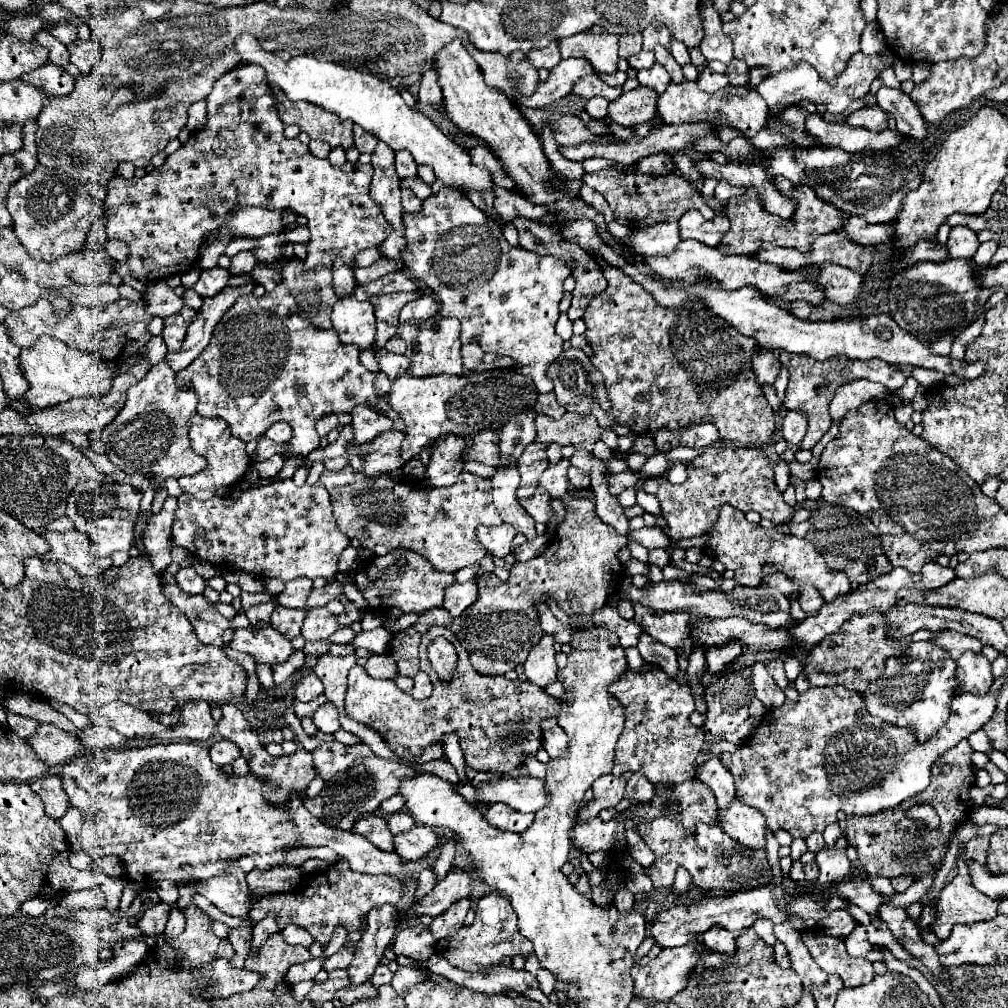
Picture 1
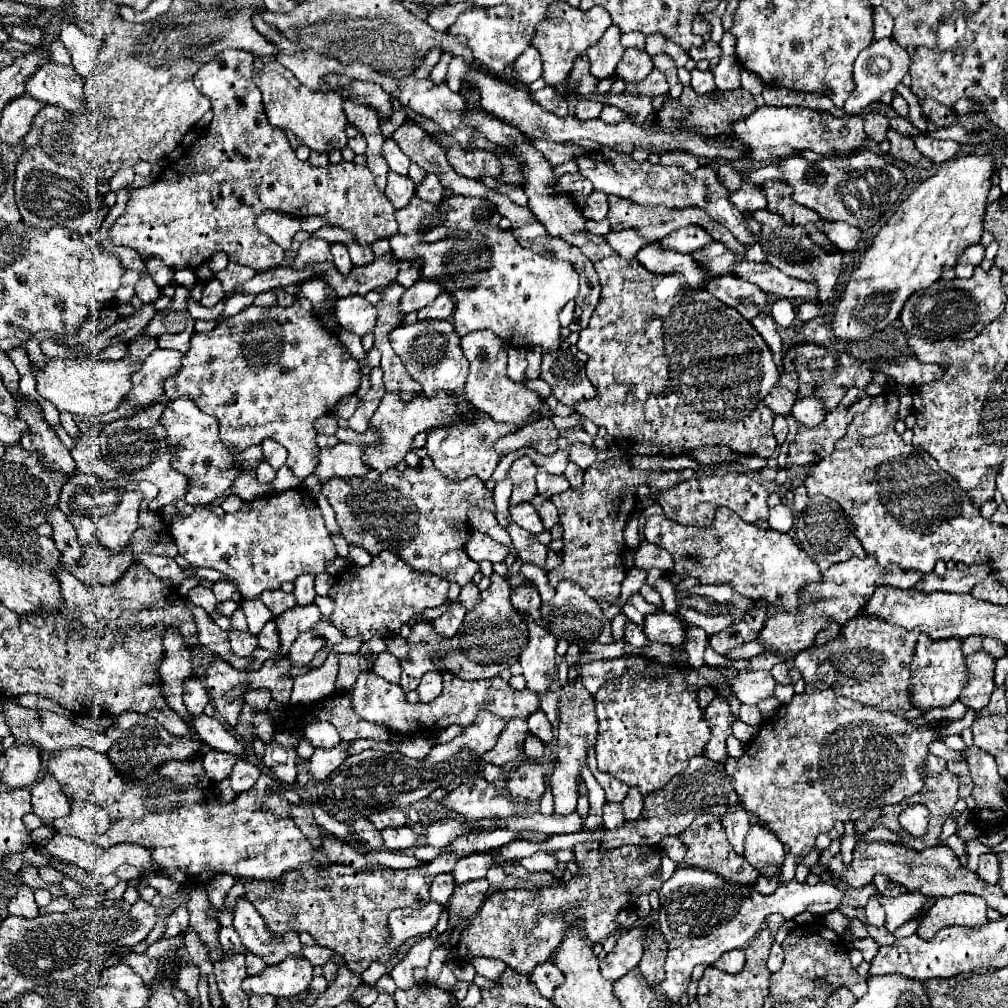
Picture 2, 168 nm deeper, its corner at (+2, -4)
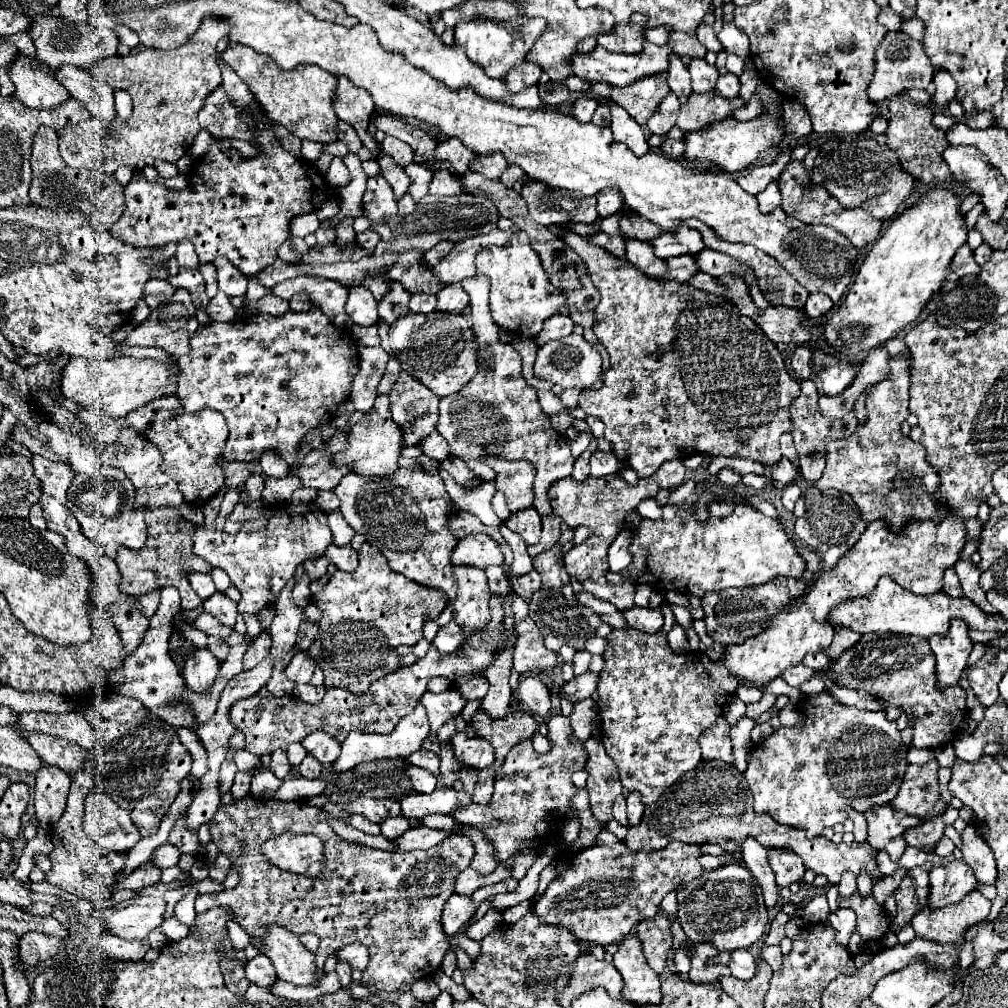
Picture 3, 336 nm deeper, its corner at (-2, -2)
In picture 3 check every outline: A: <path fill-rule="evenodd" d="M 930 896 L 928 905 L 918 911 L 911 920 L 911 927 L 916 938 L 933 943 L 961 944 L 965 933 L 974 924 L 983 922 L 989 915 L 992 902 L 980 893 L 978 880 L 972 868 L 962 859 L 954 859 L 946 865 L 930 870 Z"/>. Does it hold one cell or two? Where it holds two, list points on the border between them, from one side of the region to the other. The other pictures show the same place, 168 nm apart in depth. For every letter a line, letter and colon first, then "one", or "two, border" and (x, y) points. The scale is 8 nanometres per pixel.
A: two, border (977, 887), (958, 902), (952, 902), (944, 906), (926, 906)

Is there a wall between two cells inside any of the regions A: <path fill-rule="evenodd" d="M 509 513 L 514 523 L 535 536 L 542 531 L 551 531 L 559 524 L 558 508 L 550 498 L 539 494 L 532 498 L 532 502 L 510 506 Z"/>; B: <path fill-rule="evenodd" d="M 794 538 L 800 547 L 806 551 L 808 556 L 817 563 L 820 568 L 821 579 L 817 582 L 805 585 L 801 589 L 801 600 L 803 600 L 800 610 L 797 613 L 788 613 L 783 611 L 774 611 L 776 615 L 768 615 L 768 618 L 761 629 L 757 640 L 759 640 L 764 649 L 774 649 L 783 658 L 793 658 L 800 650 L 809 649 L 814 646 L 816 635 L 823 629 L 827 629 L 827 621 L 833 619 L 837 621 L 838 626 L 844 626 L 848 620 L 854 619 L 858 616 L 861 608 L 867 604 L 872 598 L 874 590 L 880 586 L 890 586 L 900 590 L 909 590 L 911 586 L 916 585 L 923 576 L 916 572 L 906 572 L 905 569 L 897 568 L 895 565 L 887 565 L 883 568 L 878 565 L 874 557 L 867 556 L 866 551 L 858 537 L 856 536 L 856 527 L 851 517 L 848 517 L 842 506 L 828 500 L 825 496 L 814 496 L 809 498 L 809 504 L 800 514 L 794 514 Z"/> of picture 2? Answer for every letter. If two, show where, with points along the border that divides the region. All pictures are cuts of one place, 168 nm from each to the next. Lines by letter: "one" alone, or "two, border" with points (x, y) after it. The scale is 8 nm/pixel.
A: two, border (531, 502), (538, 516), (545, 530)
B: two, border (867, 556), (862, 558), (851, 556), (847, 560), (832, 564), (821, 574)

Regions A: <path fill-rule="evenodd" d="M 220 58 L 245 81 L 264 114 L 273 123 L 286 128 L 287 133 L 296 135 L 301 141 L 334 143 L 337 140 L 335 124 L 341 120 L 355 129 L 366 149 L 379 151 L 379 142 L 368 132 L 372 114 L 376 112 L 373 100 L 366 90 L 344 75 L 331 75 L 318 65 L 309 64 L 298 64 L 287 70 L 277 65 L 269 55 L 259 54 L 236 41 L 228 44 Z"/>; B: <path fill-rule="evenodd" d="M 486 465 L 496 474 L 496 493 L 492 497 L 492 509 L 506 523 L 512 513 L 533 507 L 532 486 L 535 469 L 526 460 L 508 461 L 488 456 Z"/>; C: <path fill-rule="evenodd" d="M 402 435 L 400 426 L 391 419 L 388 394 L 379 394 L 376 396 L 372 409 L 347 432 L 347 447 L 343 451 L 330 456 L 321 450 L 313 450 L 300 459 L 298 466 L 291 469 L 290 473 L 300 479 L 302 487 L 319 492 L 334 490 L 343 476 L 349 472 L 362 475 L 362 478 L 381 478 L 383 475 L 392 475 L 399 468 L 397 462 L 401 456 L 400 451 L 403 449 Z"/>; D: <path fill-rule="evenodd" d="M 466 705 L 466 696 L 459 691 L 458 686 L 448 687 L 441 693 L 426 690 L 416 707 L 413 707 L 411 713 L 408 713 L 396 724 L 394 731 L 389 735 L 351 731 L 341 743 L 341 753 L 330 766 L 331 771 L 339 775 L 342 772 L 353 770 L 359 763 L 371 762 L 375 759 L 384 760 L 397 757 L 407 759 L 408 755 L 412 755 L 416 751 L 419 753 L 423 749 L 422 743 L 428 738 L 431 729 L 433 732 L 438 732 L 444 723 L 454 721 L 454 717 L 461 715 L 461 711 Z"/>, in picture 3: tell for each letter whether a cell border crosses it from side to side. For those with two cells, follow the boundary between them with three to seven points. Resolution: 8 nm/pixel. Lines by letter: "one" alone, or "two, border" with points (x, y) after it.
A: two, border (337, 76), (332, 103), (334, 114), (338, 120)
B: two, border (496, 491), (498, 490), (503, 495), (506, 506), (512, 512)
C: two, border (331, 456), (330, 460), (335, 465), (345, 465), (351, 471)
D: two, border (421, 700), (420, 702), (425, 708), (426, 718), (431, 728)

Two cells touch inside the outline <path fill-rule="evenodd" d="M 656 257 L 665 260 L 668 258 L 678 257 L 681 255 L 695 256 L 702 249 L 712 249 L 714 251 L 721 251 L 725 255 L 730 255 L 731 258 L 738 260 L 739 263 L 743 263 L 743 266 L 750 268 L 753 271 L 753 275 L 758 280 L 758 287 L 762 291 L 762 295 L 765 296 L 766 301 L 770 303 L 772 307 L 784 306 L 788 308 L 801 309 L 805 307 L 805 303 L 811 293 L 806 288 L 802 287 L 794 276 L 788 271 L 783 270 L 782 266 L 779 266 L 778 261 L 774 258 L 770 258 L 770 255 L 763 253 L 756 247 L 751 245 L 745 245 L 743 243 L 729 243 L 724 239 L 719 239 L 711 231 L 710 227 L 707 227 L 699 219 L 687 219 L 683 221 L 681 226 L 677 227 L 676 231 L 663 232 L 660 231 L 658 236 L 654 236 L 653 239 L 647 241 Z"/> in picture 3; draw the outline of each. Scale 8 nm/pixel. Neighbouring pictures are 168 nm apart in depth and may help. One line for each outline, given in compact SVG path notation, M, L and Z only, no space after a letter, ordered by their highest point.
M687 219L683 221L683 224L692 229L697 229L697 231L701 233L705 248L721 251L725 255L730 255L731 258L738 260L739 263L743 263L743 266L750 268L753 271L753 275L755 275L758 280L758 287L760 291L762 291L762 295L765 296L766 301L768 301L772 307L784 306L803 310L811 293L809 293L806 288L802 287L802 285L794 279L792 274L783 270L782 266L779 266L778 261L774 258L770 258L770 255L763 253L763 251L751 245L729 243L724 241L724 239L719 239L718 236L713 234L710 227L707 227L707 225L699 221L699 219Z
M684 224L673 232L660 231L658 236L654 236L647 243L652 246L654 255L662 260L681 255L695 256L705 249L701 233Z

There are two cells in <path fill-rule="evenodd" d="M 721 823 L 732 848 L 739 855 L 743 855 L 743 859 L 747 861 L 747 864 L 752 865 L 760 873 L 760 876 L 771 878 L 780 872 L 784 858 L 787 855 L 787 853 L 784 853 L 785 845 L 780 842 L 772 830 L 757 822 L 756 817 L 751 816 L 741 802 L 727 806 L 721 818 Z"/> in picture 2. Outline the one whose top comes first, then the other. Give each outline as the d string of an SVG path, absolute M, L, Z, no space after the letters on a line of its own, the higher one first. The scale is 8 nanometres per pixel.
M741 802L727 806L726 811L723 813L721 823L725 829L728 842L739 855L743 855L747 829L755 822L757 822L756 817L751 816Z
M755 822L747 829L744 838L743 859L752 865L760 876L773 877L781 870L787 853L784 844L768 827Z

